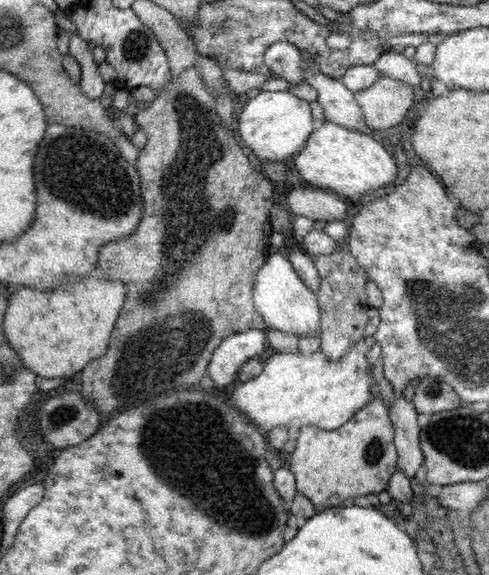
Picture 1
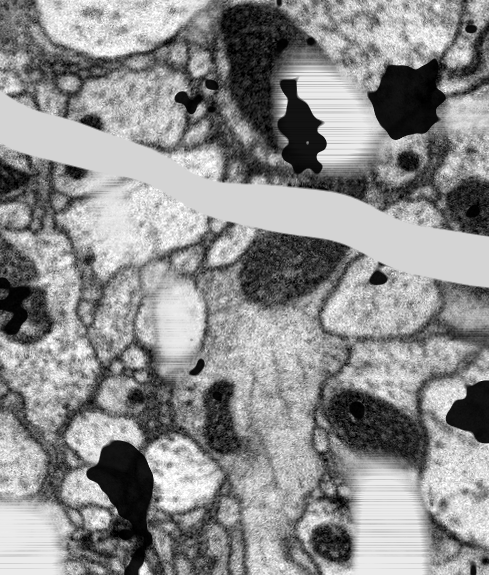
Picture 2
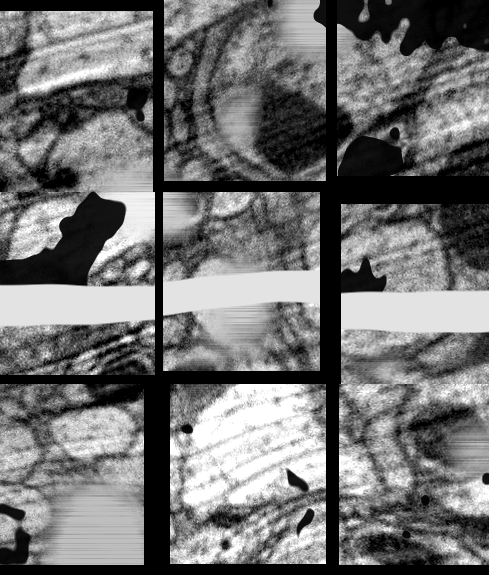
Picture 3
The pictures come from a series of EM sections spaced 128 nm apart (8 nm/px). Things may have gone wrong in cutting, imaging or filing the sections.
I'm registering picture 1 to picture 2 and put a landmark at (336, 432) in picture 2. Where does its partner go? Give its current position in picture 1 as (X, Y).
(118, 155)

